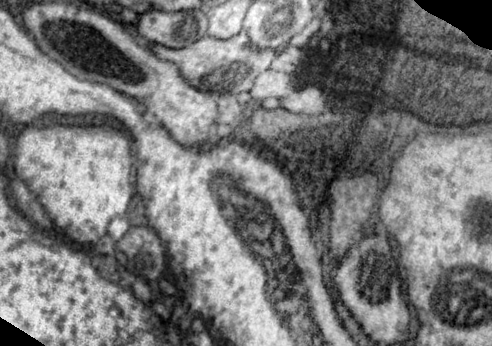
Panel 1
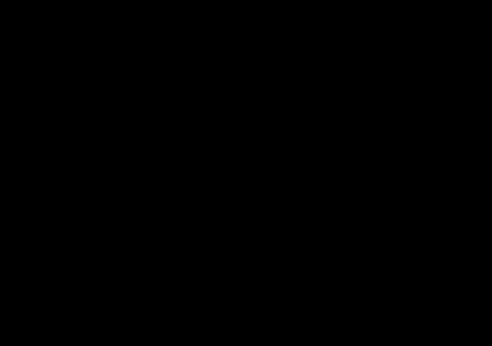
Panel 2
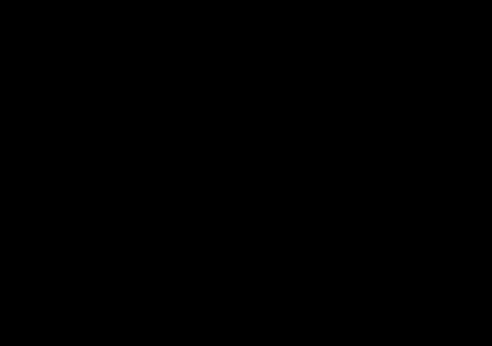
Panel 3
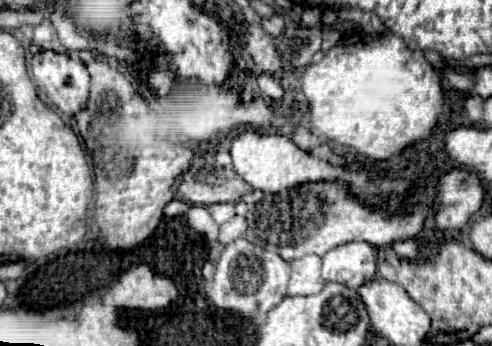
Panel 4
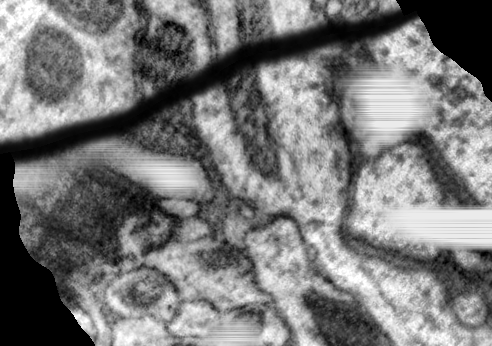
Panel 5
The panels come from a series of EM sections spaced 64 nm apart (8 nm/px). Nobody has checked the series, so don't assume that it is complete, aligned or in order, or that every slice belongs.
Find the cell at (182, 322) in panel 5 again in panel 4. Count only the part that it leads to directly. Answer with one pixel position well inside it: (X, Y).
(305, 279)

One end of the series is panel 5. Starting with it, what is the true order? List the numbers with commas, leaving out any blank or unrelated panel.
5, 1, 4

